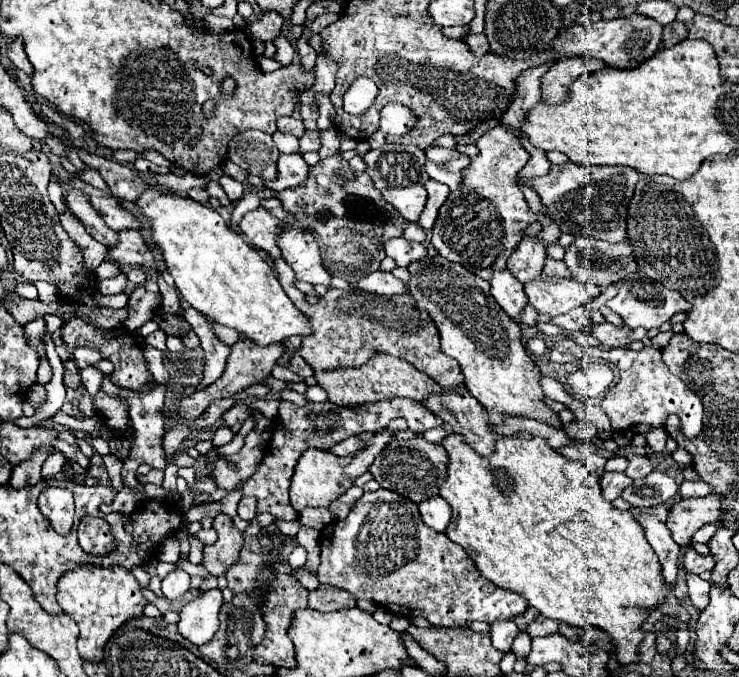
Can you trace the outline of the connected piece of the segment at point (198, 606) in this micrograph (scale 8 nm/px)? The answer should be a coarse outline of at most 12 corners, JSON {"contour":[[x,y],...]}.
{"contour":[[222,590],[200,592],[180,612],[180,634],[206,644],[220,626]]}

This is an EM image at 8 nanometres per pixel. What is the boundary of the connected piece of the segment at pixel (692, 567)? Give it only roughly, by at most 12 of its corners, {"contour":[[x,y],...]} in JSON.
{"contour":[[686,550],[684,566],[688,572],[712,572],[714,556]]}

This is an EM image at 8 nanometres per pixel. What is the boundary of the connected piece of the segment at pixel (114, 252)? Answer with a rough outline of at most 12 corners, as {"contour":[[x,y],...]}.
{"contour":[[120,230],[108,260],[120,268],[156,268],[138,230]]}

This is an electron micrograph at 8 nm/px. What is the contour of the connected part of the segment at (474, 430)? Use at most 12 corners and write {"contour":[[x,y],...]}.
{"contour":[[464,386],[430,394],[430,406],[478,454],[494,452],[498,434]]}

